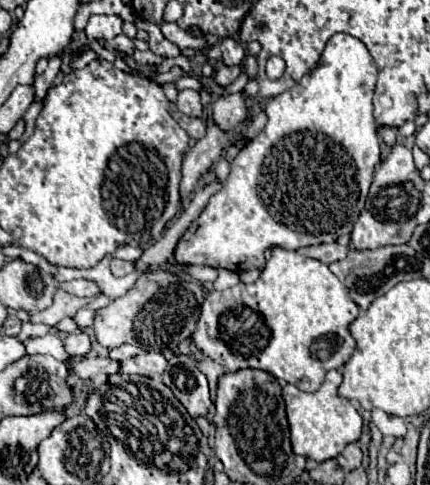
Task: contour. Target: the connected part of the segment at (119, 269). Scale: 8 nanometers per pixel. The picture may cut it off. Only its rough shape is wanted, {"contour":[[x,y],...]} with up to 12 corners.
{"contour":[[111,260],[111,272],[125,276],[135,270],[133,262]]}

